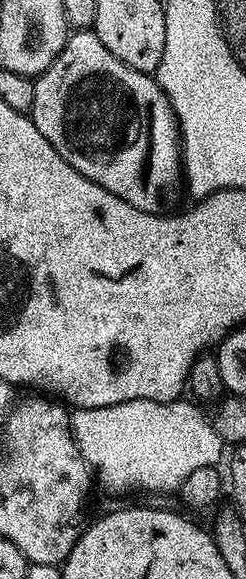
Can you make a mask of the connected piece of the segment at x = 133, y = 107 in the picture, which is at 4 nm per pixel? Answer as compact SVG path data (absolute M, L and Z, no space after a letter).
M78 30L69 33L68 42L54 64L41 72L35 84L32 123L50 140L66 164L142 212L159 214L167 207L164 205L182 186L182 139L174 108L152 74L122 64L92 30Z

